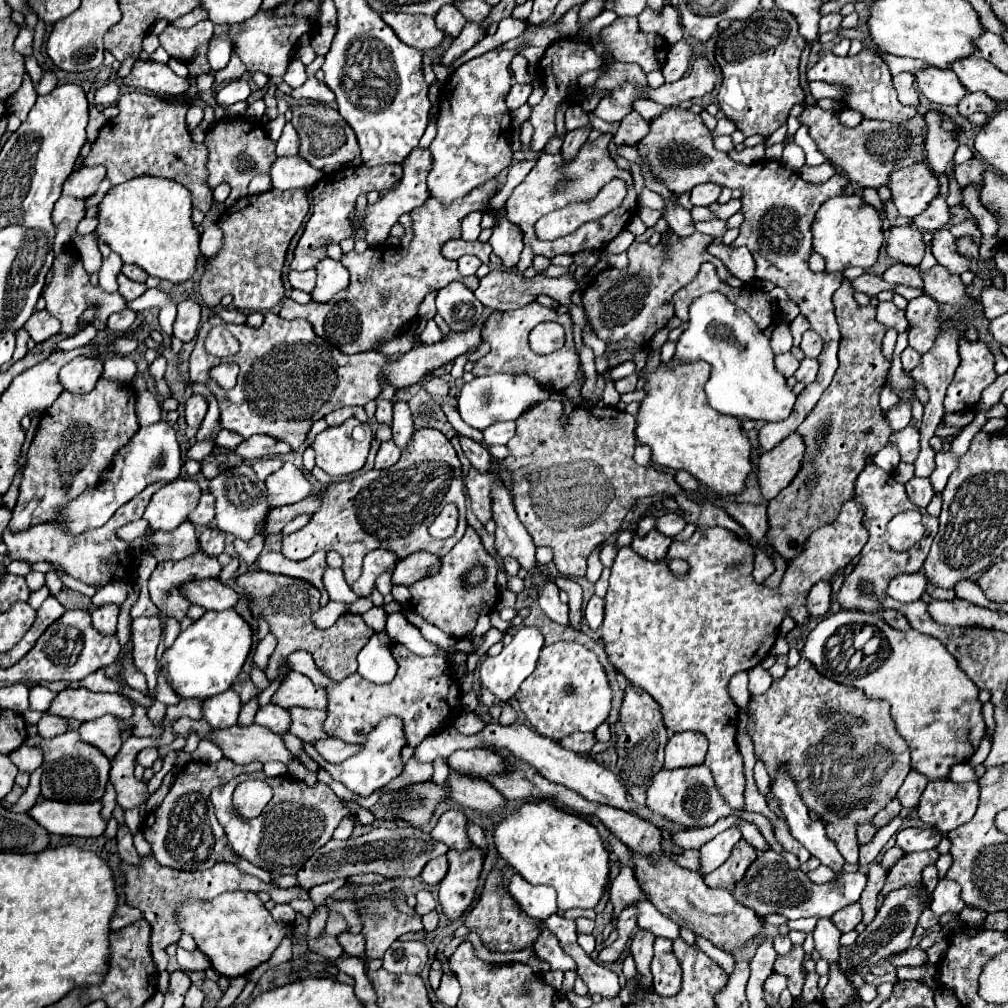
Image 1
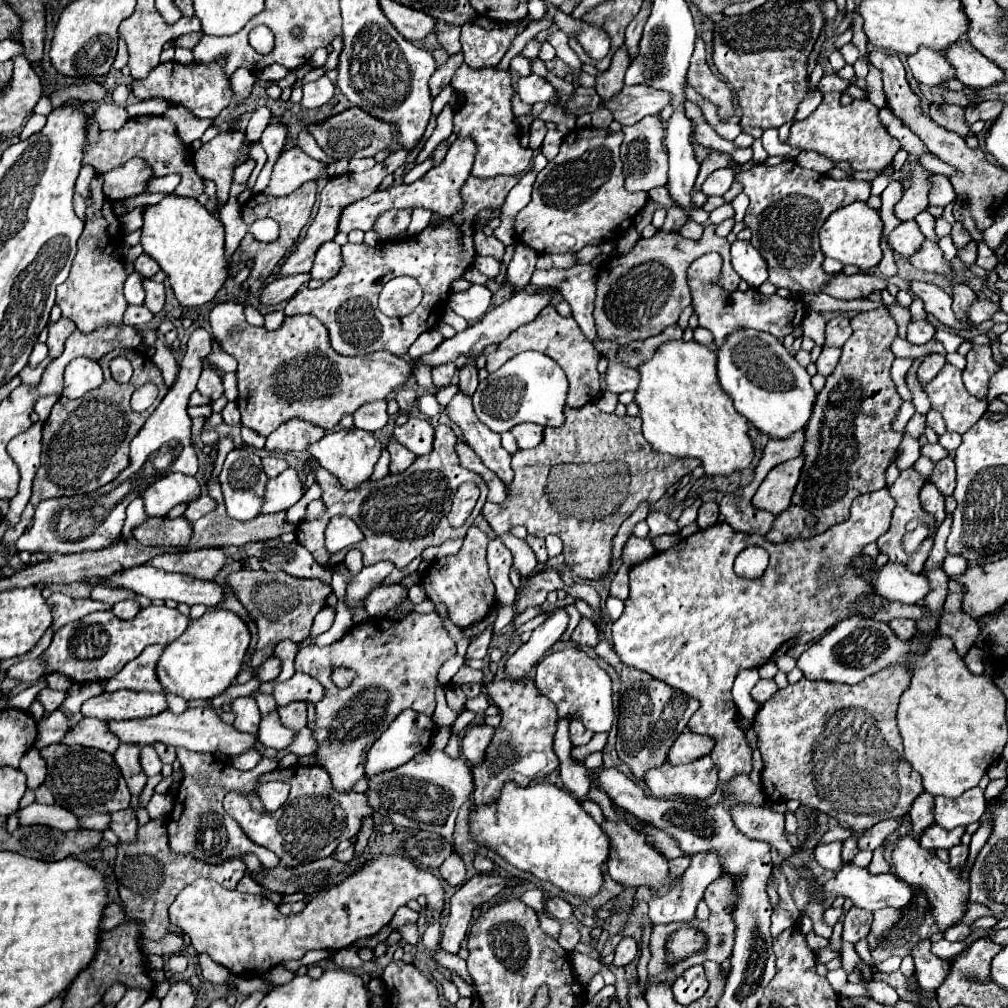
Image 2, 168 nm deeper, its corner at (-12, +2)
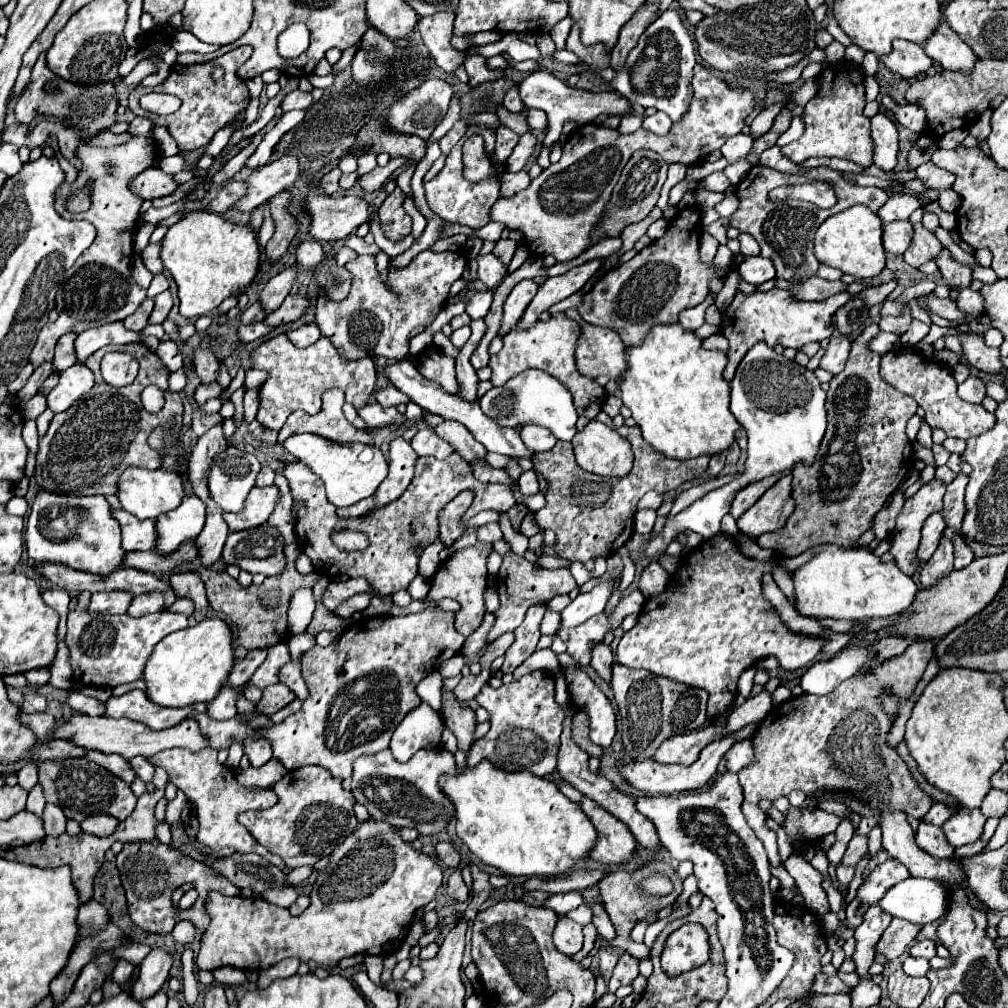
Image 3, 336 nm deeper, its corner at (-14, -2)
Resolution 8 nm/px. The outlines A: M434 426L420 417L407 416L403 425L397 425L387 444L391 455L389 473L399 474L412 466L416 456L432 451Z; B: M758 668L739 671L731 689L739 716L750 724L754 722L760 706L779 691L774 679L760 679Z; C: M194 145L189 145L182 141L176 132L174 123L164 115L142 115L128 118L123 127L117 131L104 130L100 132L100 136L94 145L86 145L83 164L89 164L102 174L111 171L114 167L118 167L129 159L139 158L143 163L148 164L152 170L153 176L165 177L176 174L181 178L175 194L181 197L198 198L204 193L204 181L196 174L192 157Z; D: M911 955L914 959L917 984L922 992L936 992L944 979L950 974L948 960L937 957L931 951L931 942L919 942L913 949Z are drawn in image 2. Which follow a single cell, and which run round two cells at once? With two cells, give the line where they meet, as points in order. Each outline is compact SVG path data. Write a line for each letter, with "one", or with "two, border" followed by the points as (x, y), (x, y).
A: two, border (392, 436), (404, 445), (416, 455)
B: two, border (760, 679), (750, 690), (751, 696), (760, 705)
C: one
D: one

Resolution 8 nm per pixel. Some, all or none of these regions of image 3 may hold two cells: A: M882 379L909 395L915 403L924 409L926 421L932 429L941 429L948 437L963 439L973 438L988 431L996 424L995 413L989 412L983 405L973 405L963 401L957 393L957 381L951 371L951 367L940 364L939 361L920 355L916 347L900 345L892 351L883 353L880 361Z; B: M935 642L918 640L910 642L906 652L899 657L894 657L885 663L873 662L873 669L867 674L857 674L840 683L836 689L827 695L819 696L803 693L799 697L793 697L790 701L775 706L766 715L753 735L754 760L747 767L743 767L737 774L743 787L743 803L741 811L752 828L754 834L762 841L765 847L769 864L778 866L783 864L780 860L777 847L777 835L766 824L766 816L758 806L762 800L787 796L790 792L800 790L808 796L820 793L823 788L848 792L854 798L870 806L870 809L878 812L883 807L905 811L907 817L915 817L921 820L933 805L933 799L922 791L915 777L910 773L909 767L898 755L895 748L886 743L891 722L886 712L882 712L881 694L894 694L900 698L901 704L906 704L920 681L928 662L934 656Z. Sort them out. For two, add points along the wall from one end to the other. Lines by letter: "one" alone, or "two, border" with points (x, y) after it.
A: one
B: one

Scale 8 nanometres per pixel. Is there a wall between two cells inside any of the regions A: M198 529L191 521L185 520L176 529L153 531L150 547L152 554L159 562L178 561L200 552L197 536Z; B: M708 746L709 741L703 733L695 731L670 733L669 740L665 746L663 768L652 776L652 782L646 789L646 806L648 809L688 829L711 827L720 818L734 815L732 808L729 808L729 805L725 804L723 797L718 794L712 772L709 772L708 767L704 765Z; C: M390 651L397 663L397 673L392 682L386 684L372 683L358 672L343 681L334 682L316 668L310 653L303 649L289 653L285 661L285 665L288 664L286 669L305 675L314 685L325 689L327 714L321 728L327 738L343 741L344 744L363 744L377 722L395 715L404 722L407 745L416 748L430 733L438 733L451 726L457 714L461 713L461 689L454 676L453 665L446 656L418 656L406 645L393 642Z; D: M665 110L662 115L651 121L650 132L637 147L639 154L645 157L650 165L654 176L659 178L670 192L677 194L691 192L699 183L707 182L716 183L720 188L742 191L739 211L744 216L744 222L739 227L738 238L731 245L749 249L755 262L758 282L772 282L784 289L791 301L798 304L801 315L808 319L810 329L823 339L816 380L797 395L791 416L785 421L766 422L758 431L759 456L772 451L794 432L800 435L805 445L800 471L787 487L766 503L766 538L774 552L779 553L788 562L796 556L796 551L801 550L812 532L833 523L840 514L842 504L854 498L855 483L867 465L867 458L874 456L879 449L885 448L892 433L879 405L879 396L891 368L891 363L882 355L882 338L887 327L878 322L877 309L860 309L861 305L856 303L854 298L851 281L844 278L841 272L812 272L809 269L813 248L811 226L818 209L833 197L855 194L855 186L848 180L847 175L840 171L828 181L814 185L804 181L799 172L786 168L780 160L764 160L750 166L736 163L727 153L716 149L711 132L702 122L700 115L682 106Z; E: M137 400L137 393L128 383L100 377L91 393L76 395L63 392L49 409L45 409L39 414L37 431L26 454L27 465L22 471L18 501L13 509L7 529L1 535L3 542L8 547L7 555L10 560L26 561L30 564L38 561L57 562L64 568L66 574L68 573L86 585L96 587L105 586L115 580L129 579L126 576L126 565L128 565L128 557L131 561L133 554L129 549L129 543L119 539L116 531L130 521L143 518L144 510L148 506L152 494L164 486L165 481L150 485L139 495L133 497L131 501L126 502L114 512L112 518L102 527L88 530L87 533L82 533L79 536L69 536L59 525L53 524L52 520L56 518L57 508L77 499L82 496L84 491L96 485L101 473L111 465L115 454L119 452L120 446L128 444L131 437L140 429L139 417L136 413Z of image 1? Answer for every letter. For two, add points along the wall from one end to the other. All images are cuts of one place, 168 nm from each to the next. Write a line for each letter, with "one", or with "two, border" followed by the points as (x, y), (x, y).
A: one
B: two, border (703, 764), (683, 766), (663, 768)
C: one
D: two, border (845, 278), (832, 296), (840, 335), (836, 354), (838, 363), (829, 385), (795, 431)
E: two, border (51, 521), (38, 523), (19, 531), (7, 528)

